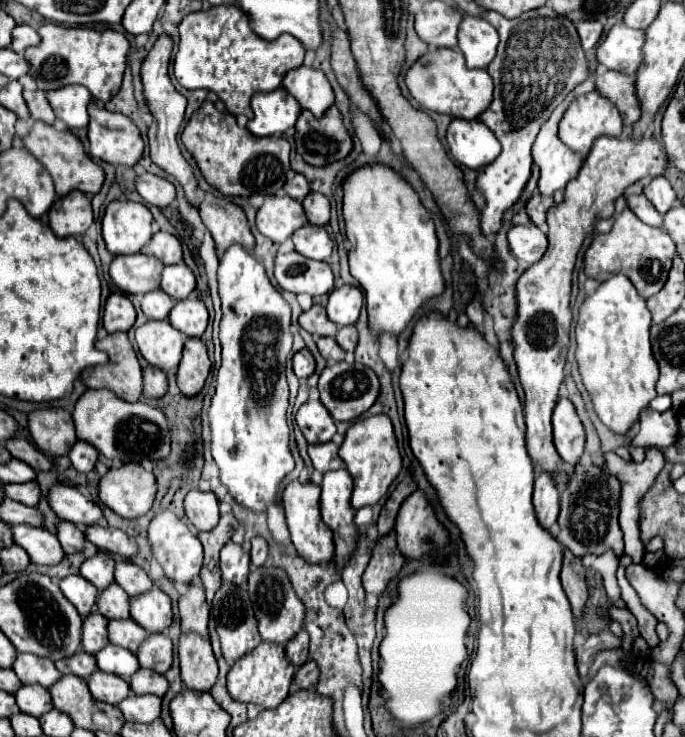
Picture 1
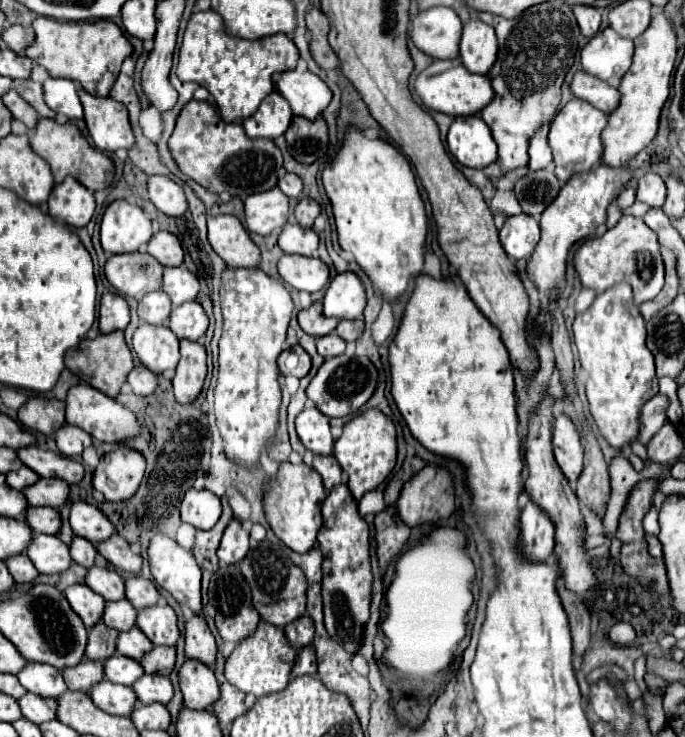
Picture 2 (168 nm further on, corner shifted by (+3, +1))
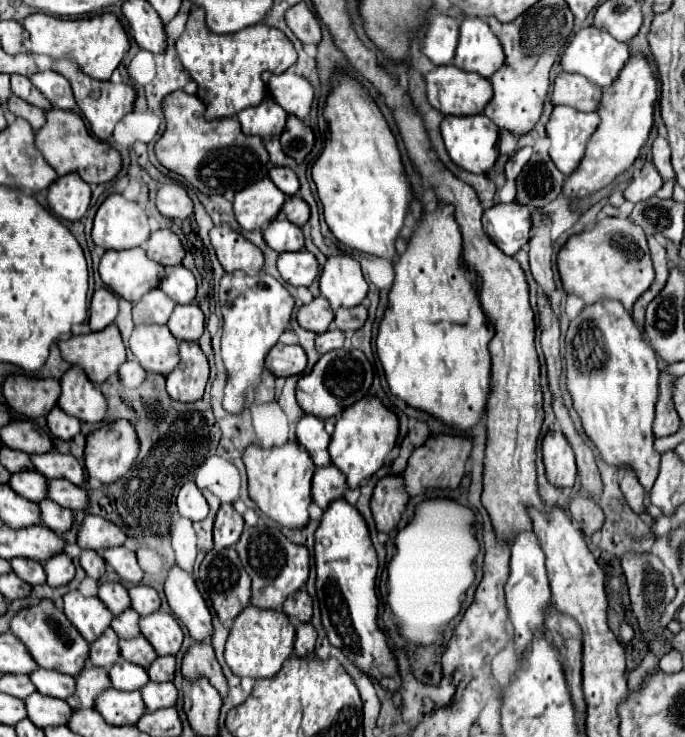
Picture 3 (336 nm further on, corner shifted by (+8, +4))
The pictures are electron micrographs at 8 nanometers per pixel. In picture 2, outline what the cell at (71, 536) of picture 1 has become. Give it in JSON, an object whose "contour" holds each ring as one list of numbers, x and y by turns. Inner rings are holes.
{"contour":[[75,536,73,542,71,542,71,546,69,546,69,550,71,550,71,558,73,558,77,564,85,566,87,570,95,564,97,550,95,550,95,546,93,546,89,540]]}

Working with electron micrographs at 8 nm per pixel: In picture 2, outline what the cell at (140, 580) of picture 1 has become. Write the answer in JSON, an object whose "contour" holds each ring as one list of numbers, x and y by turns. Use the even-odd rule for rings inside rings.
{"contour":[[133,576,133,578,125,580,125,592,127,592,127,600,133,604,135,610,155,606,161,598,155,584,145,580,145,578,139,578,139,576]]}

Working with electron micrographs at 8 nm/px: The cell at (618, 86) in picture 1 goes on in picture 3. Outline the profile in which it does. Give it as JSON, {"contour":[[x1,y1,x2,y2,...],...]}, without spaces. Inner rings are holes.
{"contour":[[558,73,552,89,554,105,570,105,580,111,596,111,602,99,602,89,576,73]]}

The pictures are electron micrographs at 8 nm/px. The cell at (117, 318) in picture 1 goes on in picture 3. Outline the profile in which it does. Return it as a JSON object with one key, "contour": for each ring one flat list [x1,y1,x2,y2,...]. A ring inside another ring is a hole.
{"contour":[[98,289,90,301,90,319,88,325,92,331,100,331,116,321,118,315,118,297,108,289]]}

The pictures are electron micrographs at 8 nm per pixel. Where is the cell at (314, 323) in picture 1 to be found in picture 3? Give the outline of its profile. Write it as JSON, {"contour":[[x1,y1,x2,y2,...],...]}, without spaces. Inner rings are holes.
{"contour":[[316,297,312,303,302,305,298,309,296,319,302,329,314,331,314,333,324,333,330,327,330,323,334,321,334,311,324,297]]}

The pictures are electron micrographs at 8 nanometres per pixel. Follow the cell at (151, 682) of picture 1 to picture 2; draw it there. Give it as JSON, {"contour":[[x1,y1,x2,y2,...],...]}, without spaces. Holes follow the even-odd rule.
{"contour":[[145,674,143,678,137,680,137,684,133,684,133,690,135,690,137,698,141,700,141,704,153,704,153,702,167,704,173,698,171,680,165,676]]}

